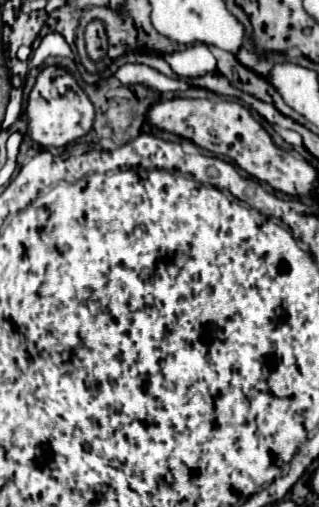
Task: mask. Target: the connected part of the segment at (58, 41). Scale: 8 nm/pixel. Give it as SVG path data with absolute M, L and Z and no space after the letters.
M48 32L48 34L42 38L40 46L32 52L30 64L32 64L32 66L42 66L50 56L60 56L72 60L75 58L75 54L70 46L66 44L64 36L58 34L58 32Z

